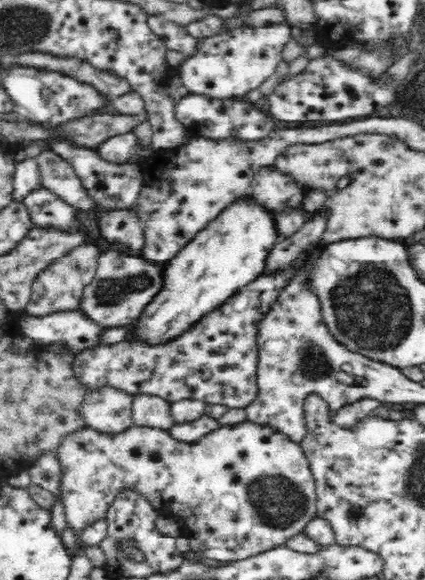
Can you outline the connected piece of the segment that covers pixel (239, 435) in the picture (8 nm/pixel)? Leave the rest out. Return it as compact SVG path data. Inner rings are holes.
M242 421L240 423L233 423L230 426L218 426L196 441L196 443L181 443L172 439L167 431L136 428L131 426L130 429L120 433L120 435L112 436L98 433L89 428L76 431L72 435L68 435L58 449L59 462L61 463L62 474L62 498L64 498L64 509L66 512L66 521L70 522L74 529L81 530L84 526L90 525L97 519L105 517L107 507L114 499L116 492L120 486L130 487L142 492L146 499L152 502L156 507L159 514L176 514L182 518L182 524L186 525L186 529L192 531L192 541L194 552L199 558L204 560L214 560L218 562L232 562L258 555L260 552L272 549L277 545L284 544L286 541L291 540L295 535L304 533L308 523L318 518L318 494L316 493L316 480L314 472L310 467L310 460L306 457L302 449L301 442L292 441L292 438L280 430L276 430L268 425L254 423L252 421Z

